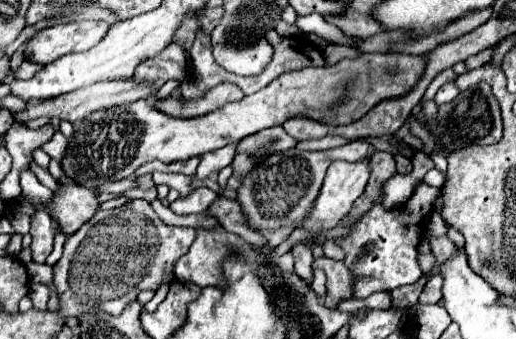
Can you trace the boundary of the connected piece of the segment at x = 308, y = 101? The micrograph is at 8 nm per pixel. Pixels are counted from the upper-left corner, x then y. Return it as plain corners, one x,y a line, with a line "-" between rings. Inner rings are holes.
366,53
356,59
342,59
336,65
304,67
298,71
282,73
262,91
242,97
240,101
226,103
214,113
194,119
172,119
164,113
158,113
146,99
112,109
102,109
74,123
74,135
68,137
68,147
60,167
64,175
78,185
98,189
108,181
130,177
140,165
154,159
162,163
174,163
186,161
190,157
200,157
228,143
254,135
266,127
282,125
286,117
306,115
330,127
354,123
378,103
410,93
416,87
418,79
424,75
424,69
426,55
-
350,79
354,81
354,85
346,89
346,81

